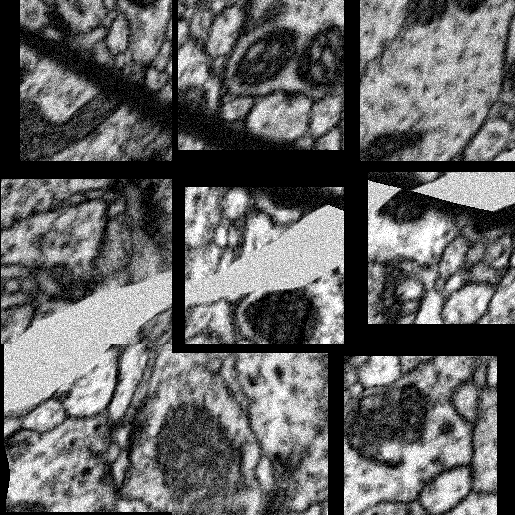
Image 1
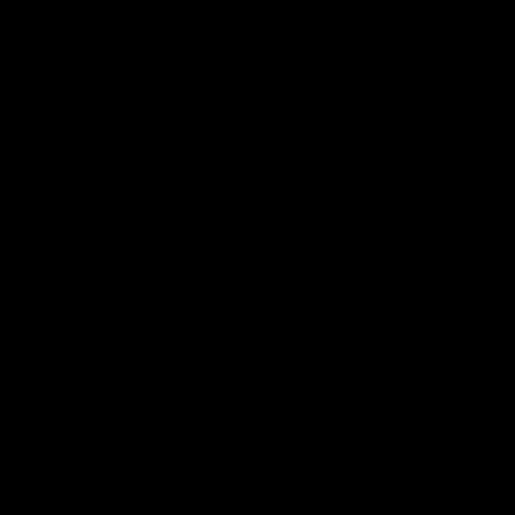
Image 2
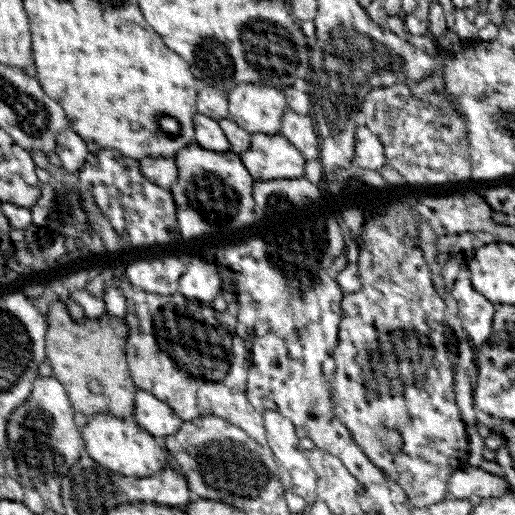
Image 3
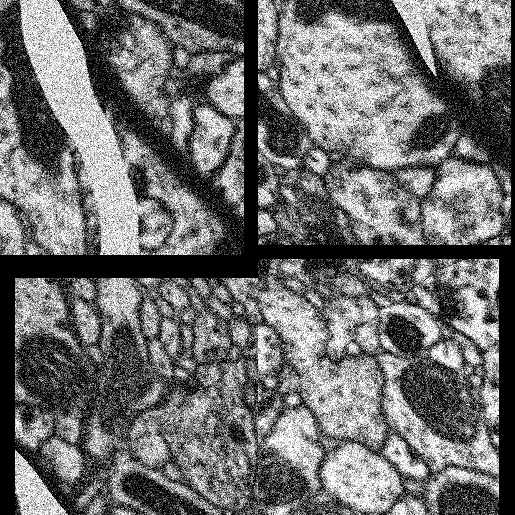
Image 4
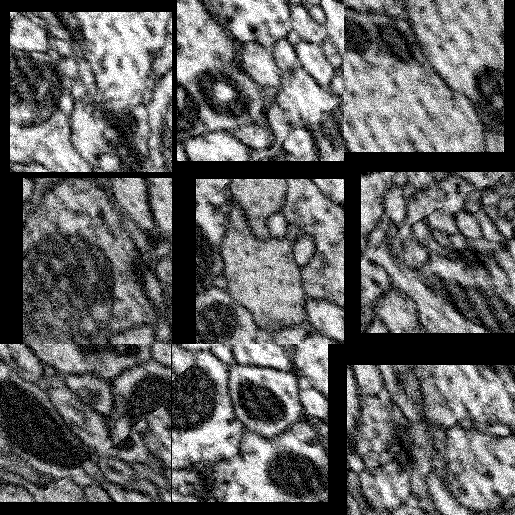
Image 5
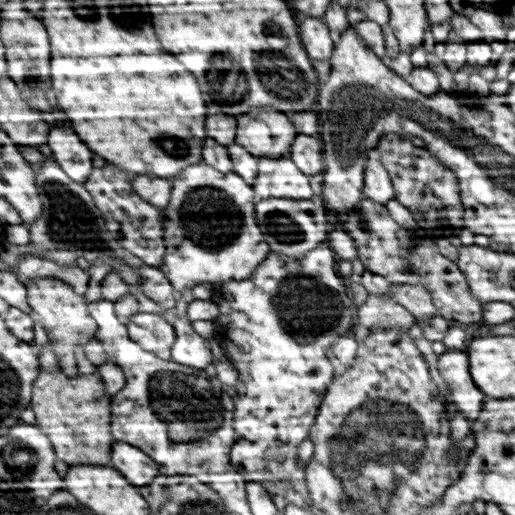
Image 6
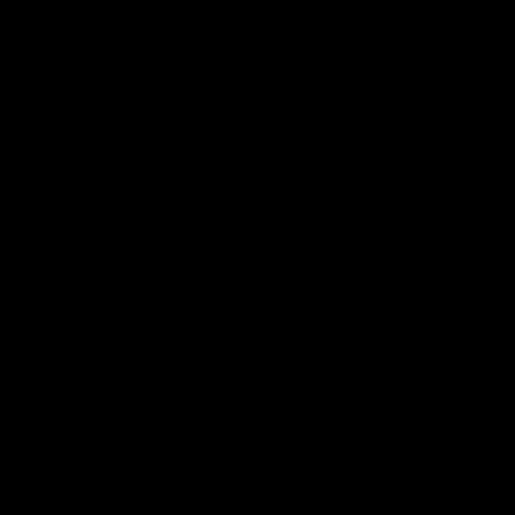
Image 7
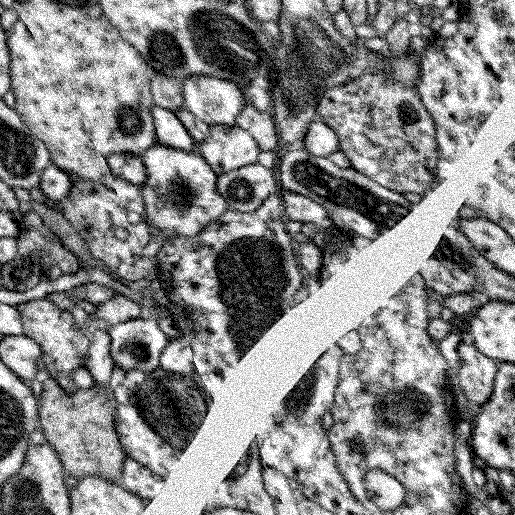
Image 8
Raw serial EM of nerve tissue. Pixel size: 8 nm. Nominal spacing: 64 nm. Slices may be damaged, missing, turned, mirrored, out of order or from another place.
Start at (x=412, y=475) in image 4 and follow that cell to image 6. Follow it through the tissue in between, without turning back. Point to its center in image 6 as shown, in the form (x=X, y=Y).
(x=139, y=469)

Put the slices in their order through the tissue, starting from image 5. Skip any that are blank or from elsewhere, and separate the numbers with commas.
5, 1, 6, 3, 8, 4

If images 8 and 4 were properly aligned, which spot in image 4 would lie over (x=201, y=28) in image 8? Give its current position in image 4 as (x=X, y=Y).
(x=491, y=84)

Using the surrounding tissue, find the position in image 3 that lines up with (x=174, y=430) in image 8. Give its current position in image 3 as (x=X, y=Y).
(x=193, y=362)

